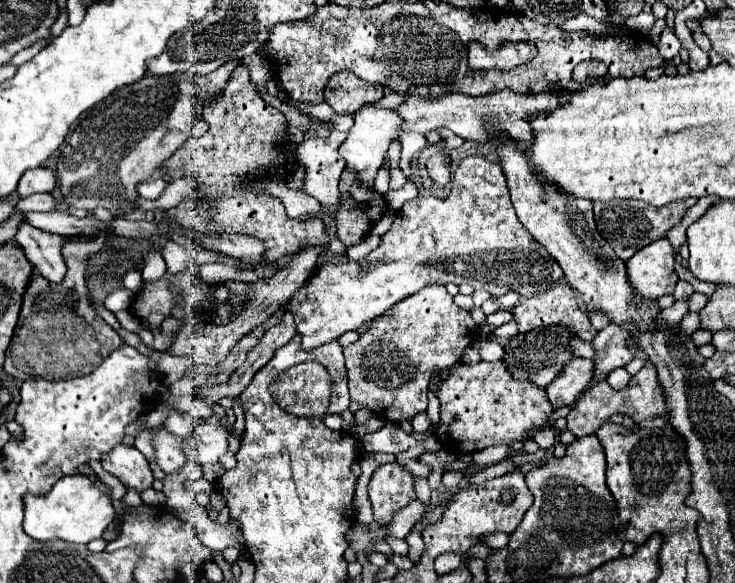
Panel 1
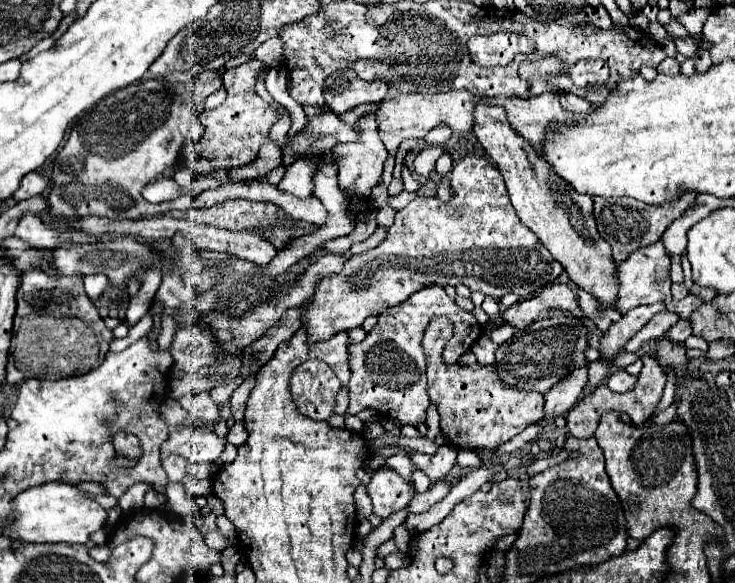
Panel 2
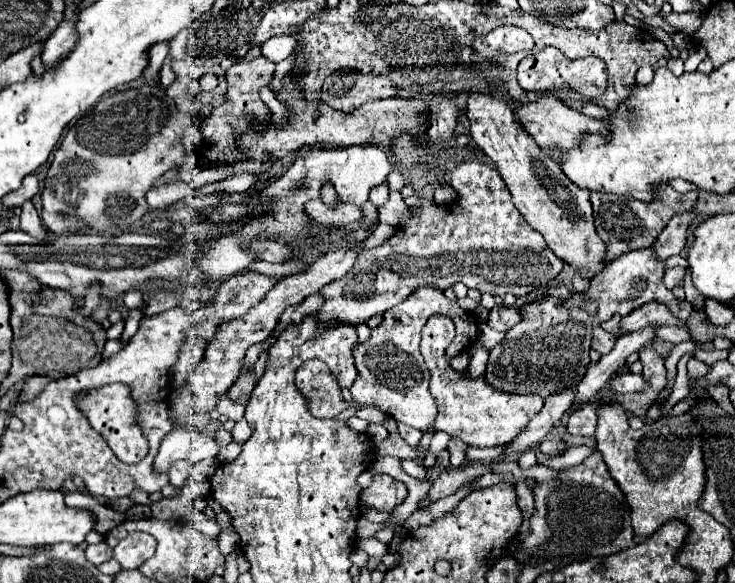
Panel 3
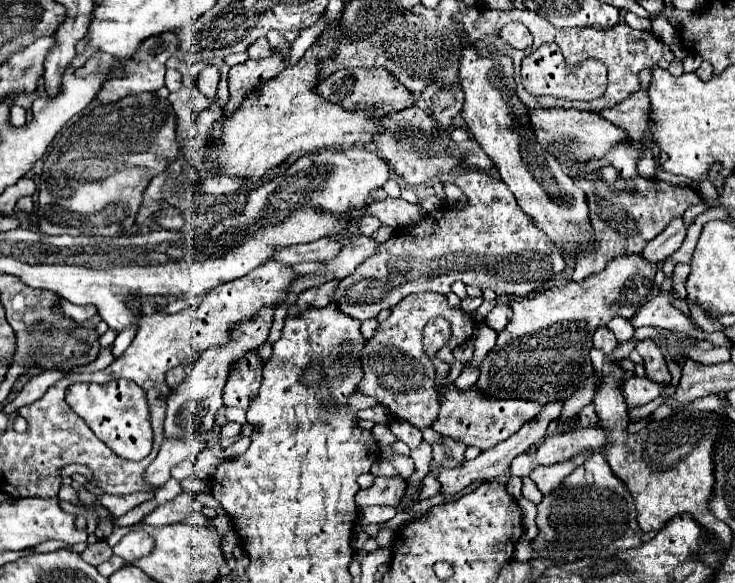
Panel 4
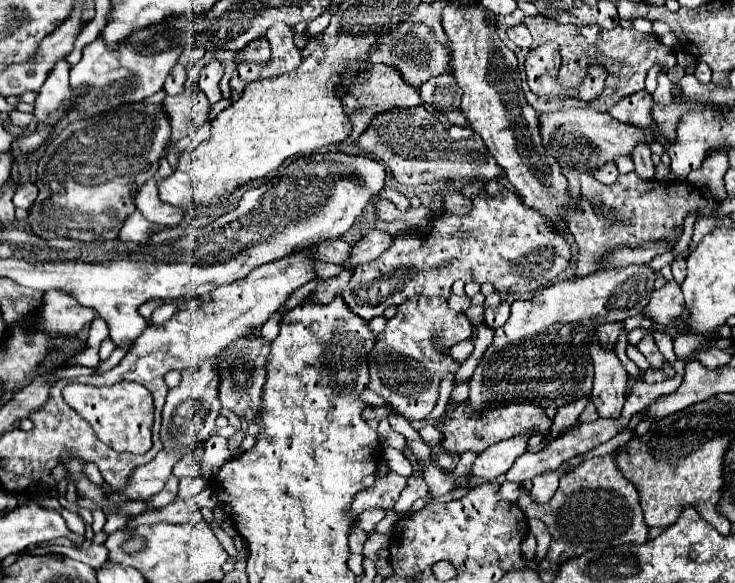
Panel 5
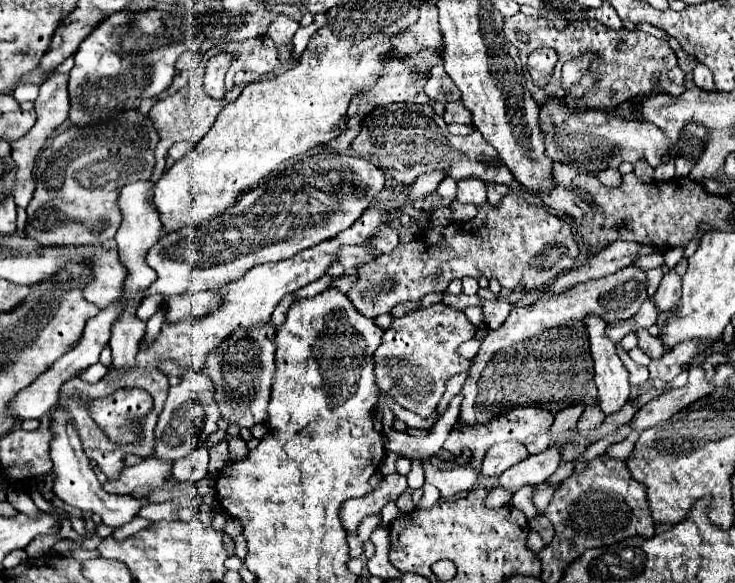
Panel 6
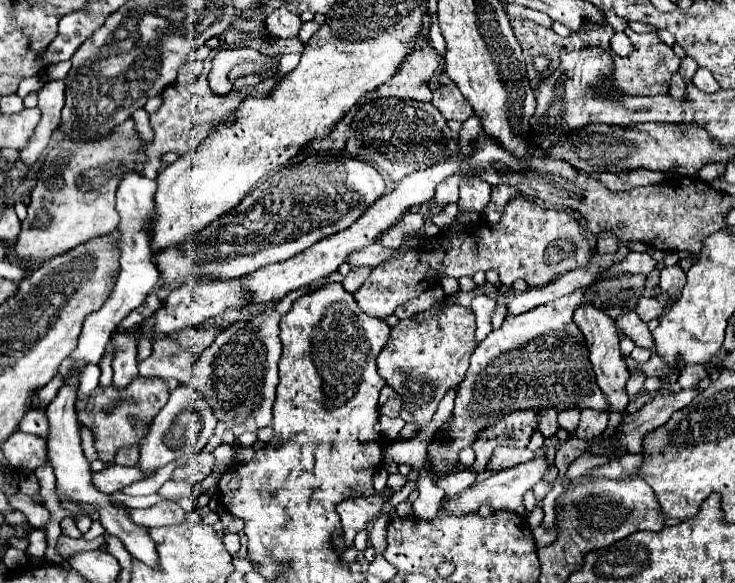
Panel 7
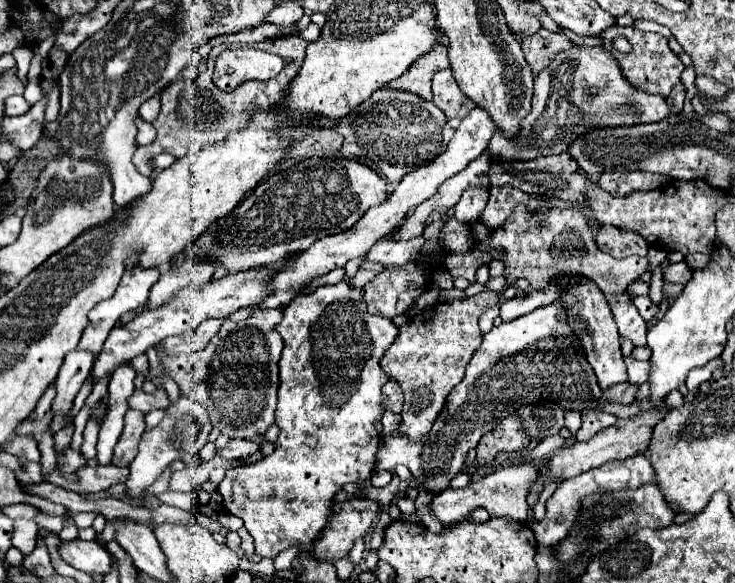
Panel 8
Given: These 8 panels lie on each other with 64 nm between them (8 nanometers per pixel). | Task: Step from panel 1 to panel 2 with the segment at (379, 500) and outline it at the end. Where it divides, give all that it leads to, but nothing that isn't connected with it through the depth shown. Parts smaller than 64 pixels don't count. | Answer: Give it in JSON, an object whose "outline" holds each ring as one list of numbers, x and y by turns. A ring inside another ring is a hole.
{"outline":[[392,470,374,472,370,484,366,486,366,492,372,500,374,514,380,518,406,508,414,496,410,484]]}

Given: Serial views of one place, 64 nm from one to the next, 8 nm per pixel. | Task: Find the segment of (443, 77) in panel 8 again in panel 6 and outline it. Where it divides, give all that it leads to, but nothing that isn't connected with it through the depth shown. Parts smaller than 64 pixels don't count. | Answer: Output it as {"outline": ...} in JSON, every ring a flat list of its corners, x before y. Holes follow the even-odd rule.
{"outline":[[462,100,458,102,448,102,444,108,444,120,450,122,458,122,458,124,472,124,472,112,462,104]]}

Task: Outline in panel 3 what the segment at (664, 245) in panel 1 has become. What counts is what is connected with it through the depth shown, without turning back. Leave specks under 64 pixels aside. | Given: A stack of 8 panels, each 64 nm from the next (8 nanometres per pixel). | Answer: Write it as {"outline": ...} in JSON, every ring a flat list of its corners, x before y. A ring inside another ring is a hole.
{"outline":[[636,250,608,262,586,292,572,292,568,300,546,296,542,302,528,304,520,310,522,320,512,326,504,340,490,350,484,380,506,394,536,394,546,400,550,394,564,392,576,386,590,364,590,330,614,314,626,316,632,308,658,300,681,320,686,321,693,311,688,301,676,299,662,284,664,264,658,262,652,250]]}

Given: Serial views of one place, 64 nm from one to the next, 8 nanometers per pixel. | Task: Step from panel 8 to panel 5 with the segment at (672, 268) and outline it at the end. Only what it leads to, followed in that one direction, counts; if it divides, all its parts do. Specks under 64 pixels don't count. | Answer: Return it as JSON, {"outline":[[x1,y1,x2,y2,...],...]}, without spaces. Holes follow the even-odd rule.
{"outline":[[668,280,658,292,652,292,652,300,644,312,654,320,656,326,678,326,684,312,684,296,676,280]]}

